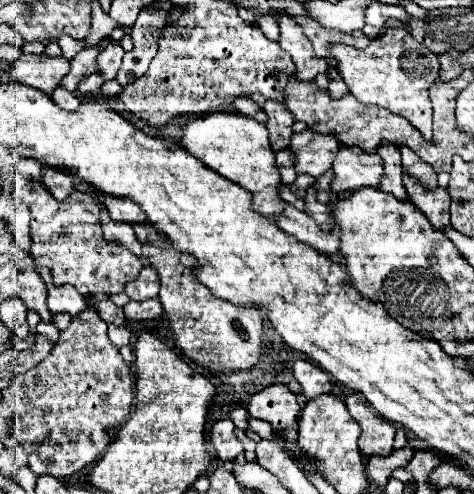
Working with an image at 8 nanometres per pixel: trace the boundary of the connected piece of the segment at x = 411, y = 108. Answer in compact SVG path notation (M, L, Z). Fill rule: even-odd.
M387 28L381 36L377 36L377 40L371 40L365 50L357 50L353 46L343 46L343 44L333 44L331 56L337 62L337 72L341 74L349 92L359 102L363 102L367 106L387 108L389 112L407 118L423 134L425 140L431 140L431 100L429 100L427 90L433 82L437 82L437 76L439 76L437 54L427 50L423 44L417 44L417 40L413 40L413 36L409 36L407 30Z

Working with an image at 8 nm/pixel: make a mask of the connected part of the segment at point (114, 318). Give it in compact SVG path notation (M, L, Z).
M103 300L99 302L99 312L101 312L101 320L107 324L115 324L115 326L125 326L125 316L123 316L123 308L115 306L111 300Z

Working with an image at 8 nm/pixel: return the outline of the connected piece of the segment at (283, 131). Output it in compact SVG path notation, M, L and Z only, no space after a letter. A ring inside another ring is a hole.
M269 100L265 102L263 106L265 114L267 114L267 130L269 130L269 142L271 142L271 148L277 152L277 150L283 150L289 146L289 138L293 136L293 116L291 112L279 104L277 100Z

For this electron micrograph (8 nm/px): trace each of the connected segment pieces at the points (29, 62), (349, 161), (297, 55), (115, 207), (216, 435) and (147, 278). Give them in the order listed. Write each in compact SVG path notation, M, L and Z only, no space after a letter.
M23 54L15 62L15 68L17 72L11 68L11 80L19 80L45 94L51 94L59 86L61 78L69 72L69 62L63 56Z
M341 144L333 162L333 172L335 178L331 182L331 192L377 186L383 174L383 162L377 154L369 154L357 146Z
M289 16L279 18L279 30L281 30L279 44L285 52L291 54L291 60L295 64L293 76L299 82L313 82L317 74L327 74L329 70L327 60L315 56L309 38Z
M103 196L103 202L113 220L119 222L145 222L145 214L133 200L117 200L117 196Z
M223 418L223 420L215 422L213 428L211 428L211 442L217 450L217 456L225 462L235 460L235 456L243 452L243 444L237 438L235 430L237 430L237 426L229 418Z
M145 266L137 280L129 282L123 290L131 300L147 300L147 298L155 298L157 292L159 292L159 278L157 278L157 272L155 268L151 266Z

